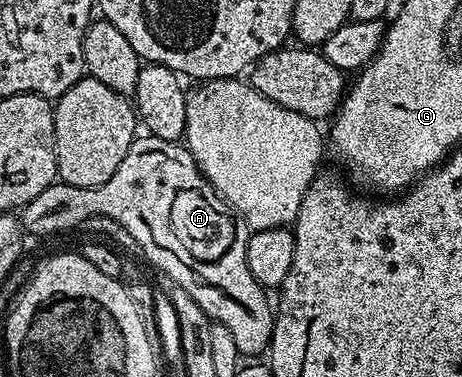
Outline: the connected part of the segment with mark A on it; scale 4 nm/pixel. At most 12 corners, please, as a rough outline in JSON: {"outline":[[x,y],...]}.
{"outline":[[136,135],[109,182],[53,183],[30,235],[97,215],[226,326],[270,349],[247,223],[186,146]]}

